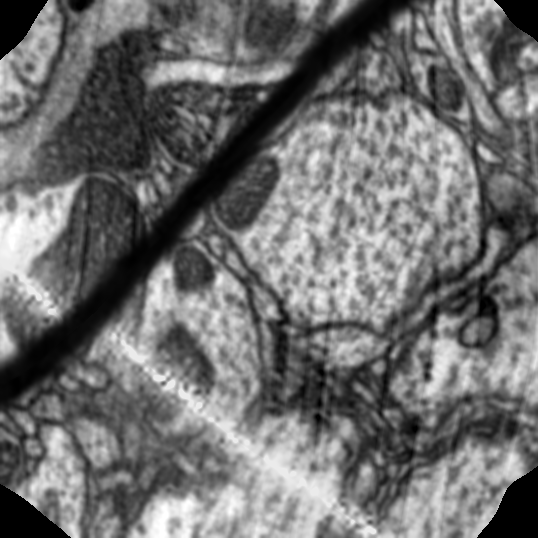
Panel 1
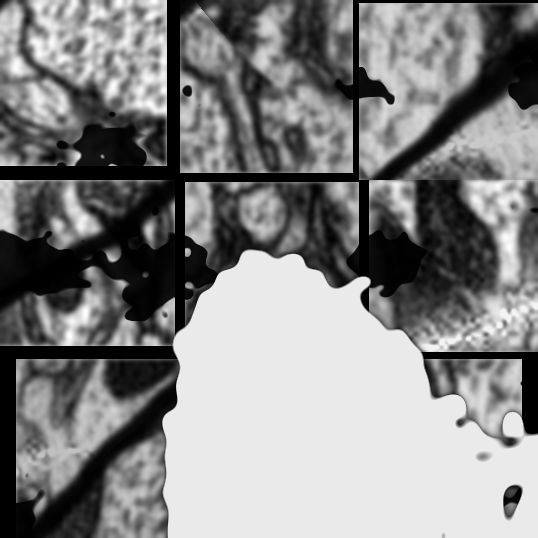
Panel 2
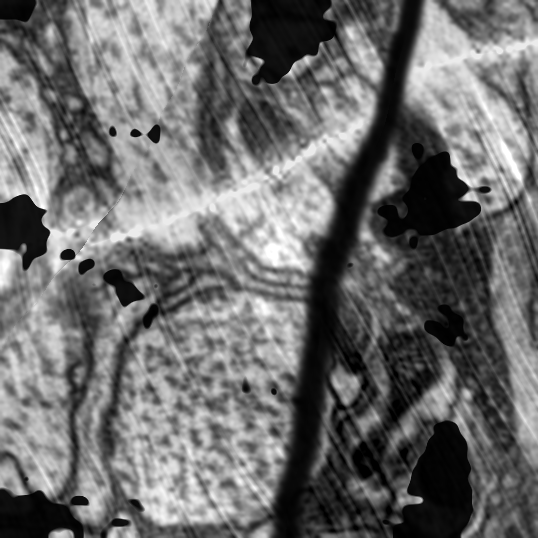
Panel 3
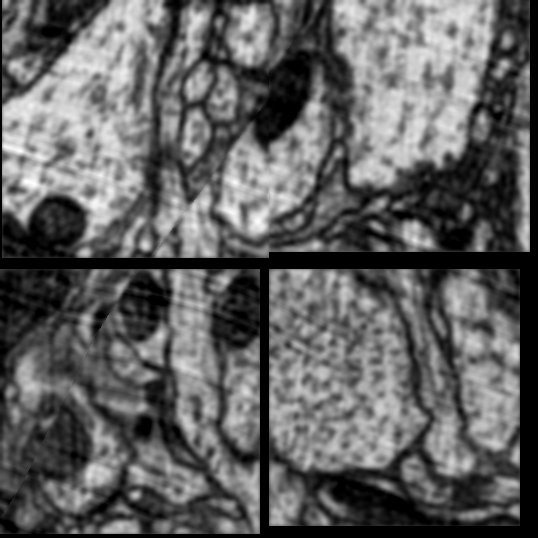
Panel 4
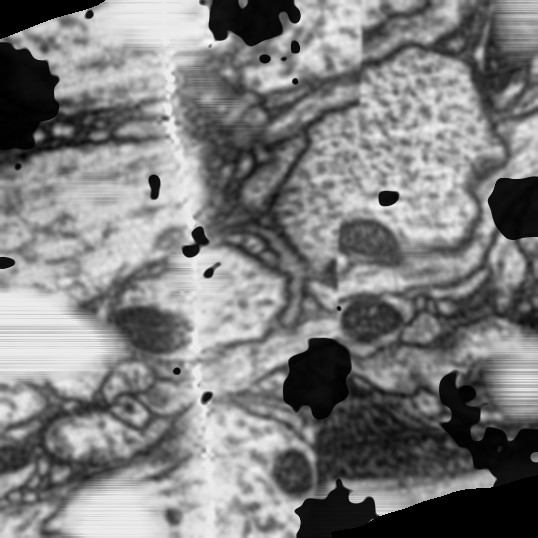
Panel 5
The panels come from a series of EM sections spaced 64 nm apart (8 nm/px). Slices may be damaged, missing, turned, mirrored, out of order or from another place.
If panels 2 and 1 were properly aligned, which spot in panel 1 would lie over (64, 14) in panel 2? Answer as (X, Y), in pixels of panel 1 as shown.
(312, 155)

